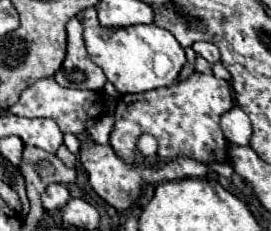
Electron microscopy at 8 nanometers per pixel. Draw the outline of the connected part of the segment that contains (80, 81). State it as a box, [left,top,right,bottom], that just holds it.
[54,17,106,91]

